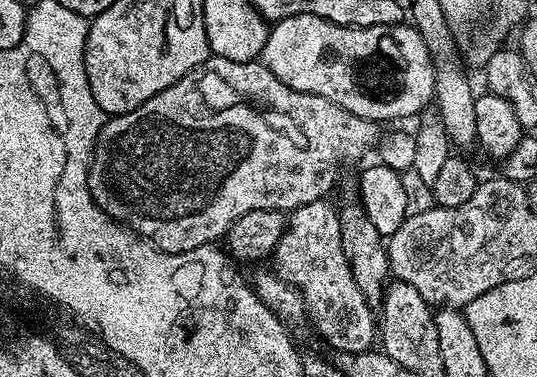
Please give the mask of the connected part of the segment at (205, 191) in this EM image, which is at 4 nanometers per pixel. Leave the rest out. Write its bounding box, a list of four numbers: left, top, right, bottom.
[88,55,382,253]

